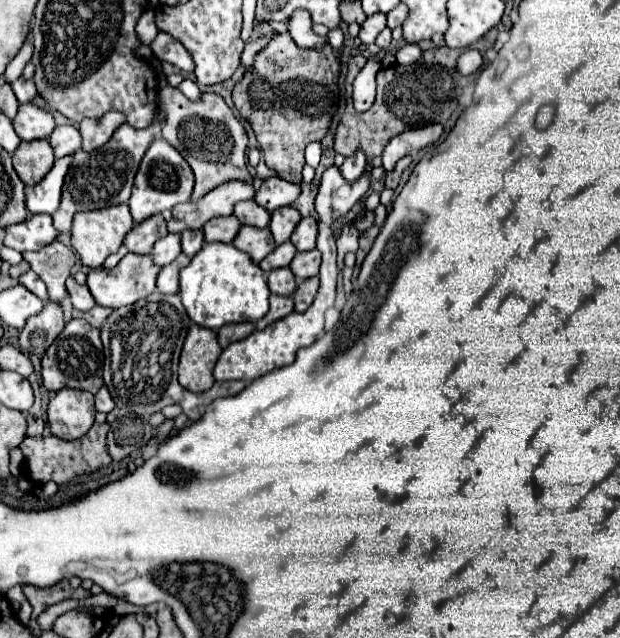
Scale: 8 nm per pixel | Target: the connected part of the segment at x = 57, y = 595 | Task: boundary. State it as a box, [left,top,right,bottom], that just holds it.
[23,581,77,619]

